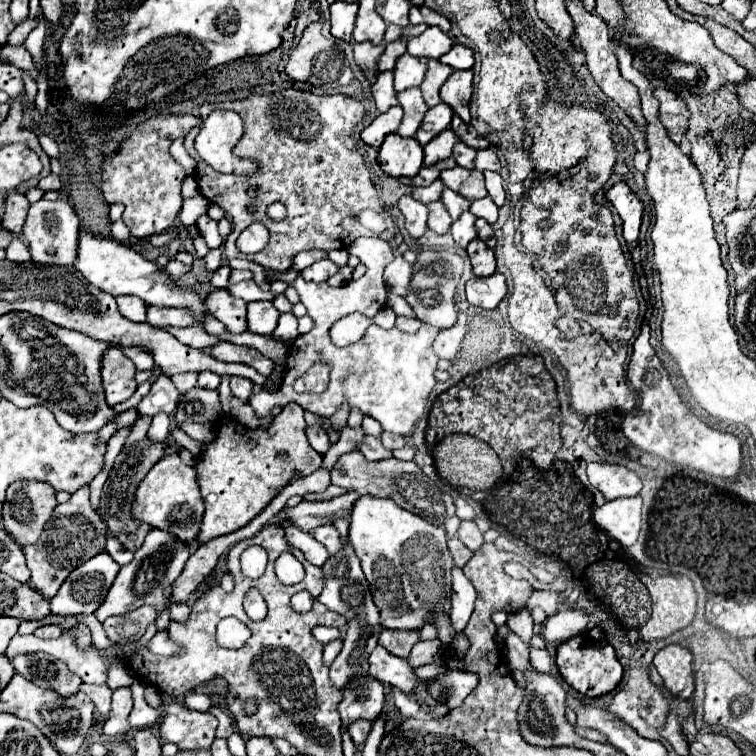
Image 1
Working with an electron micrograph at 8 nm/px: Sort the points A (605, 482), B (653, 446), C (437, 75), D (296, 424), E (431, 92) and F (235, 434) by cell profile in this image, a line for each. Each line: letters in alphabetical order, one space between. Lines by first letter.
A
B
C E
D F

